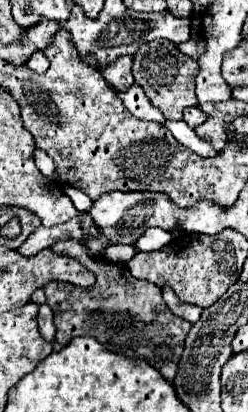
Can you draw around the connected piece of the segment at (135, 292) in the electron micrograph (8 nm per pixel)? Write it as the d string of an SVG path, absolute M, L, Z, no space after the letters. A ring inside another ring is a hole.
M78 240L56 242L50 250L54 254L76 258L96 276L96 284L90 288L78 288L66 282L48 282L44 286L48 304L54 310L56 342L66 346L76 336L92 336L110 352L128 358L144 358L172 384L192 324L168 310L158 286L134 278L124 264L112 264L104 256L92 256Z

